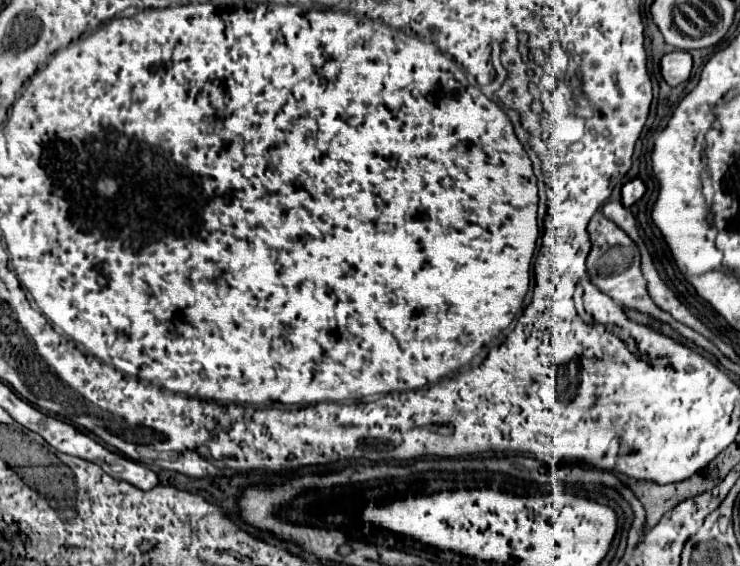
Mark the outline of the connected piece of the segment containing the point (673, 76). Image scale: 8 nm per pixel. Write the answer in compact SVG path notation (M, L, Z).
M686 51L666 53L660 59L660 73L670 87L676 87L678 83L686 81L690 75L690 69L692 69L692 57Z

